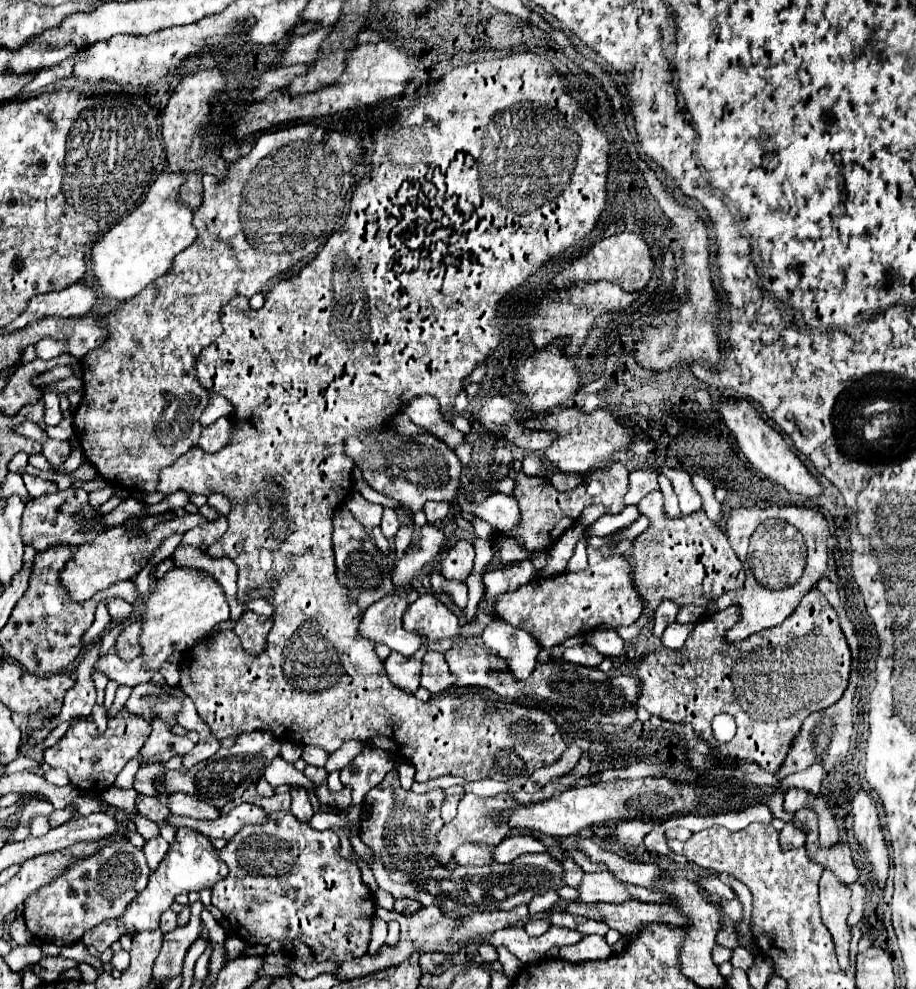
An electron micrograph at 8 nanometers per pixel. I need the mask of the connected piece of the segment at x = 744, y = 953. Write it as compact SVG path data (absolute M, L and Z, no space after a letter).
M736 948L734 952L732 952L732 958L730 958L730 962L732 962L732 966L734 968L742 968L742 970L750 970L752 966L754 966L754 954L750 952L750 950L746 950L746 948Z

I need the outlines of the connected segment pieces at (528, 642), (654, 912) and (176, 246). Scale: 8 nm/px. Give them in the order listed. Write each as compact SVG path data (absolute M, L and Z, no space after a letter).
M496 618L484 629L481 638L491 653L506 660L518 680L532 674L540 646L526 630L514 628L506 620Z
M631 900L622 904L570 902L566 912L578 914L584 918L602 920L610 929L617 930L622 937L631 938L646 926L654 922L664 924L686 924L688 918L674 904L644 903Z
M162 172L150 186L144 202L118 224L106 232L92 248L92 270L108 298L126 300L142 292L150 282L164 276L174 258L196 242L196 228L192 224L192 208L180 204L180 186L184 174Z

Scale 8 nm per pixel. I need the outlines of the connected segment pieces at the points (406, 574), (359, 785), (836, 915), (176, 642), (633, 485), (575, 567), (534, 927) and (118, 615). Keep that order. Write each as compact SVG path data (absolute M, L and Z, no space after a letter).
M434 526L422 528L422 538L416 542L416 546L410 546L408 552L404 552L404 556L396 562L392 582L396 584L394 588L397 592L404 586L412 584L412 580L424 570L424 566L440 552L444 540L446 538L438 528L434 528Z
M362 750L342 772L342 784L352 788L352 804L360 808L366 790L384 780L384 776L394 768L390 754L384 750Z
M830 870L822 872L820 878L820 908L822 922L828 928L834 948L836 960L842 972L848 970L848 942L850 928L846 926L846 918L850 914L850 892L844 884L840 884Z
M194 566L174 568L170 574L166 574L166 578L162 578L162 582L156 582L154 592L146 600L142 618L144 618L144 626L142 626L142 634L140 634L140 644L142 644L146 668L160 670L162 662L170 654L174 654L174 650L188 650L188 646L194 646L194 642L200 642L202 638L206 638L218 622L228 620L228 600L224 596L222 586L206 570L194 568Z
M634 470L630 472L630 490L624 496L624 504L638 504L648 492L656 490L656 474L648 470Z
M584 536L582 540L576 544L573 556L568 562L567 572L578 572L587 568L587 552L586 552L586 540L589 536Z
M536 918L536 920L528 920L528 922L524 924L524 930L528 932L528 936L540 936L540 934L544 934L548 928L550 928L548 918Z
M112 598L112 600L108 602L108 612L110 612L114 624L124 624L124 622L128 622L130 616L132 616L132 610L134 610L132 604L126 604L126 602L120 600L120 598Z

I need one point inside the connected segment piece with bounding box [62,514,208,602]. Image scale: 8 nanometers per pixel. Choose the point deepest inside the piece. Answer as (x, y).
(112, 558)

